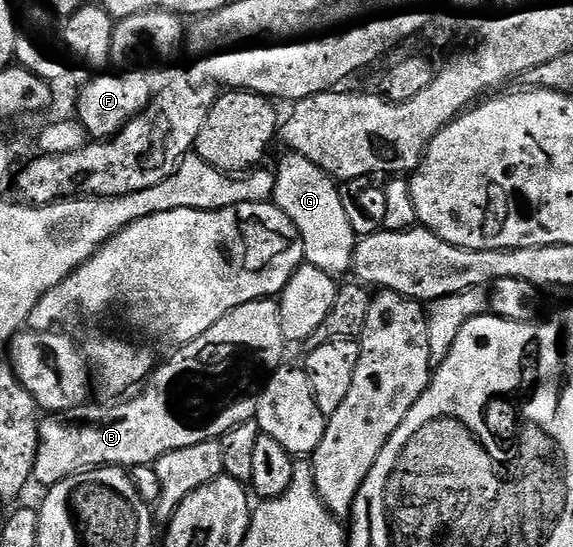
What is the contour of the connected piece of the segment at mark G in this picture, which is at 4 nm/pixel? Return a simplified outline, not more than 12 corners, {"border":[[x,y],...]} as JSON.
{"border":[[287,152],[273,204],[305,264],[342,279],[354,267],[339,182]]}

